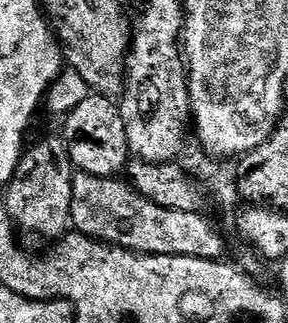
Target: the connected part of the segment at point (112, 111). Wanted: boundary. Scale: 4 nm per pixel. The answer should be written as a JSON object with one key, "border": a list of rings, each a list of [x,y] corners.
{"border":[[[91,93],[81,105],[66,114],[65,122],[67,124],[63,127],[61,138],[76,172],[109,179],[118,176],[119,170],[122,172],[128,166],[131,150],[125,133],[125,121],[122,110],[112,100]]]}

